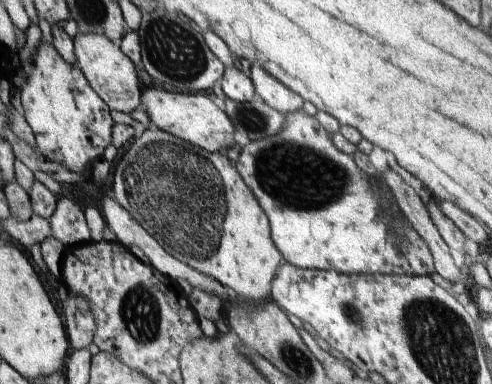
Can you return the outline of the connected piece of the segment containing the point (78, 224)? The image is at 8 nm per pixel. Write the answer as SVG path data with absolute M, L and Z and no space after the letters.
M68 196L57 199L54 214L49 218L52 235L67 248L91 241L85 212Z

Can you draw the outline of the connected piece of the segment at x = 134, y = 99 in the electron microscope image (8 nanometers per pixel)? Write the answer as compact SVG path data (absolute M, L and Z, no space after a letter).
M79 32L73 38L74 54L77 56L77 64L80 70L87 77L87 81L107 102L112 110L130 114L140 106L140 82L138 82L138 74L136 68L132 64L132 60L120 50L118 44L112 42L111 39L106 38L104 34L92 34L90 32Z

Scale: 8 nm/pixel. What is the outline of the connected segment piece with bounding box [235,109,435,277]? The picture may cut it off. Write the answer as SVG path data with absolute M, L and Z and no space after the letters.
M304 110L288 113L286 124L280 133L250 141L242 148L239 159L235 163L244 182L259 200L259 204L267 213L271 224L271 236L280 254L286 262L304 269L337 270L342 274L385 274L385 275L418 275L429 277L435 272L432 264L431 249L412 226L403 226L404 244L400 250L390 246L384 250L382 246L370 248L370 244L358 234L352 226L352 216L356 208L362 204L366 194L370 192L372 177L362 171L351 155L336 148L330 134L320 125L316 116L310 116Z

